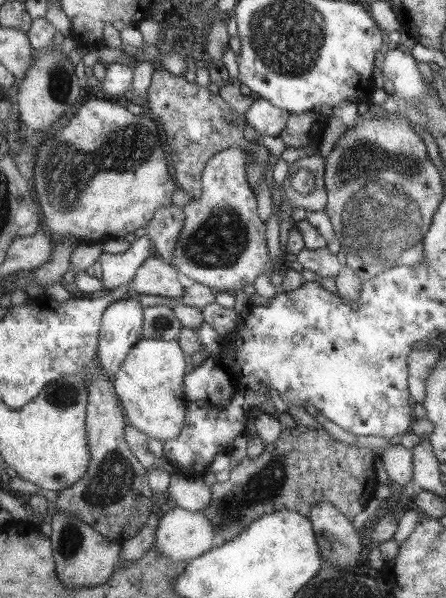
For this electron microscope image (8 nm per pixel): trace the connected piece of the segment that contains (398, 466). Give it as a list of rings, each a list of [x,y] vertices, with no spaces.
[[[393,441],[391,446],[380,452],[384,470],[393,484],[403,486],[411,480],[412,454],[409,449]]]

